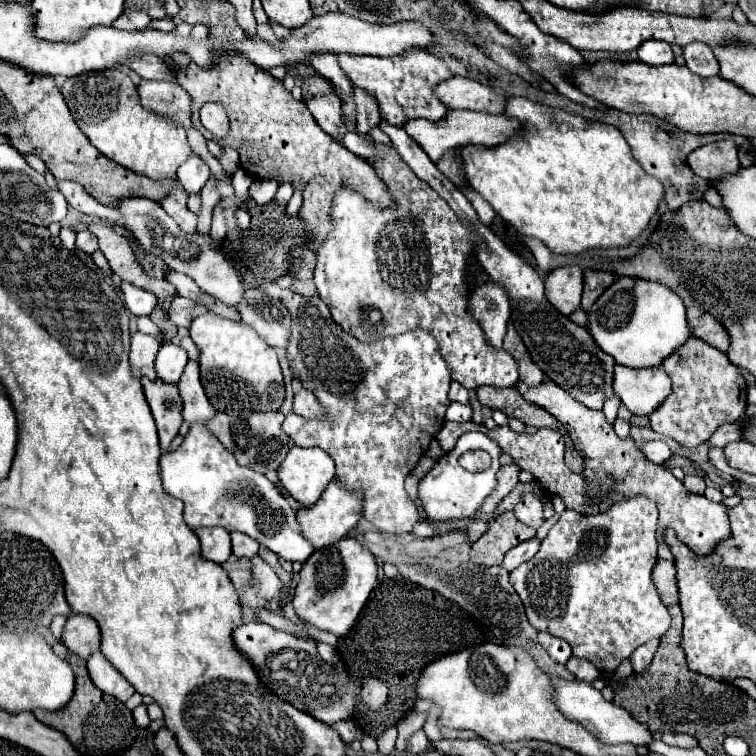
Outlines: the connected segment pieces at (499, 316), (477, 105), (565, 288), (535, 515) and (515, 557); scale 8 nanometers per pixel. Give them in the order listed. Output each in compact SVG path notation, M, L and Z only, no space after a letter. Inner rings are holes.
M487 280L479 288L475 288L471 296L471 314L481 324L489 344L495 348L501 348L507 322L511 318L507 288L495 280Z
M453 76L451 80L441 82L435 88L435 94L441 98L441 102L447 102L449 108L467 108L489 114L503 114L507 102L505 96L499 96L491 88L461 76Z
M579 266L555 268L545 278L547 300L565 316L581 308L581 292L583 292L583 270Z
M523 492L521 494L521 500L513 508L513 514L523 524L533 526L533 528L539 528L541 522L543 522L543 502L533 492Z
M531 538L531 540L527 540L525 544L521 542L519 546L513 546L513 550L509 550L507 554L505 554L505 558L503 558L503 566L511 572L511 570L515 570L519 564L523 564L523 562L527 562L527 560L531 560L533 556L535 556L535 552L539 550L539 540L537 538Z

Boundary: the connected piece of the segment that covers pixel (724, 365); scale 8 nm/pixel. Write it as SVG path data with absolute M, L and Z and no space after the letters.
M691 336L663 362L661 368L669 374L673 392L671 398L649 416L653 432L691 448L707 442L721 424L737 422L745 416L747 382L739 374L739 368L727 360L727 354L715 346Z

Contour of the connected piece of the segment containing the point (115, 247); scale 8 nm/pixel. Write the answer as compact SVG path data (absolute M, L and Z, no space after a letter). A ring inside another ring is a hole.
M95 222L89 226L89 230L97 236L99 240L99 250L105 254L105 258L109 260L111 270L121 276L125 282L131 282L143 290L149 290L153 294L157 294L161 300L165 300L167 296L175 296L175 288L163 280L163 278L155 278L149 276L141 264L135 260L135 254L129 246L129 240L123 234L117 234L111 226L103 224L103 222Z

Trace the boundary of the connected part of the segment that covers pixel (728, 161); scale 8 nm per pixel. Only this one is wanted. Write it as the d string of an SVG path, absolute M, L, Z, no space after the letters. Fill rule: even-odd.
M719 140L693 150L687 158L687 164L691 170L695 170L697 176L711 182L723 176L737 174L741 168L737 158L737 146L733 140Z

